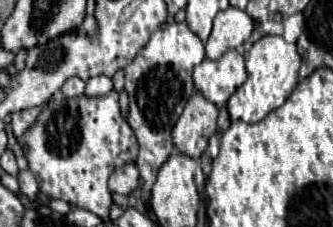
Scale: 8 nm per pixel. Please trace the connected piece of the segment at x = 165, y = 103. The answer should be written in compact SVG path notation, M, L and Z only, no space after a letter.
M163 23L149 39L149 43L137 53L133 63L125 67L125 91L129 95L129 115L127 123L135 131L139 141L139 157L137 165L141 171L143 187L141 199L145 207L151 201L151 187L155 183L157 171L161 163L175 151L171 141L171 129L177 115L181 115L185 99L183 87L193 87L191 71L205 59L205 47L193 31L189 31L187 23Z

